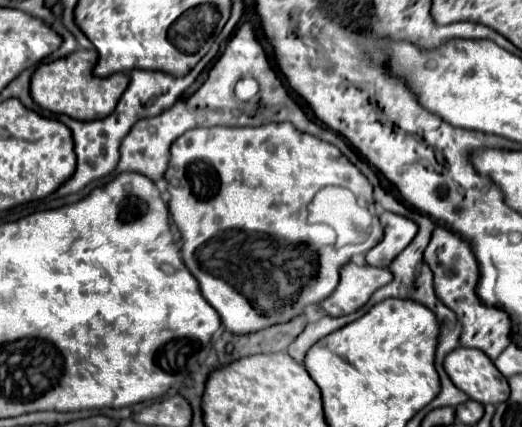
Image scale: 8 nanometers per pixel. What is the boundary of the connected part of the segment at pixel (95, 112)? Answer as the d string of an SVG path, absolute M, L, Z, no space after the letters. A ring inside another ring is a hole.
M77 49L75 53L71 53L67 57L39 65L35 69L35 73L31 75L33 101L45 111L69 115L77 121L93 121L93 119L107 117L115 109L123 91L127 89L129 75L113 73L107 79L97 79L97 77L93 77L95 63L97 63L97 51ZM95 83L99 83L99 85L95 85Z

